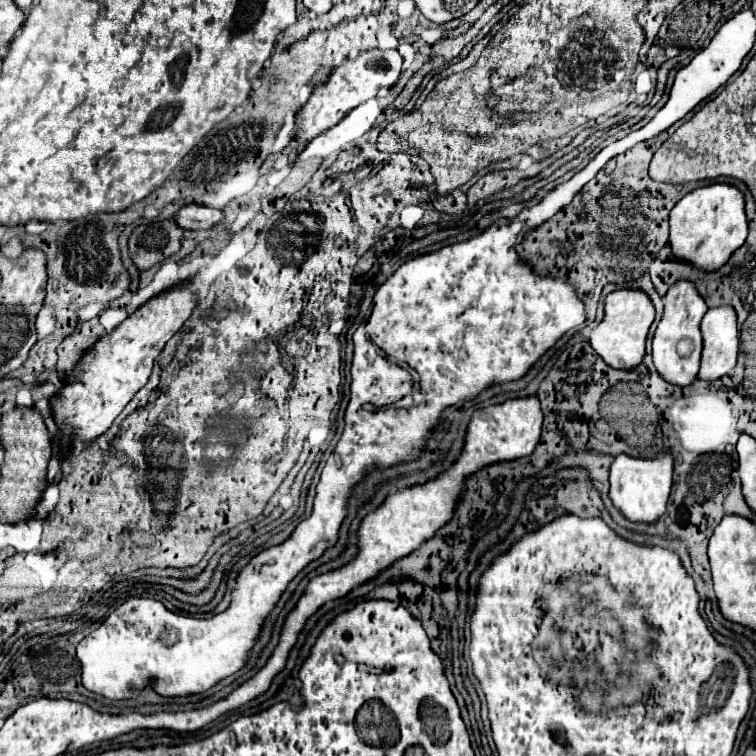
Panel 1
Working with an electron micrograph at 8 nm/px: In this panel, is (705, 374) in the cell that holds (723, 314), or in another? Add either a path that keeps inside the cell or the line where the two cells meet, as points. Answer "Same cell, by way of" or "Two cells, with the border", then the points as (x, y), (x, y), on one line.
Same cell, by way of (726, 345)

